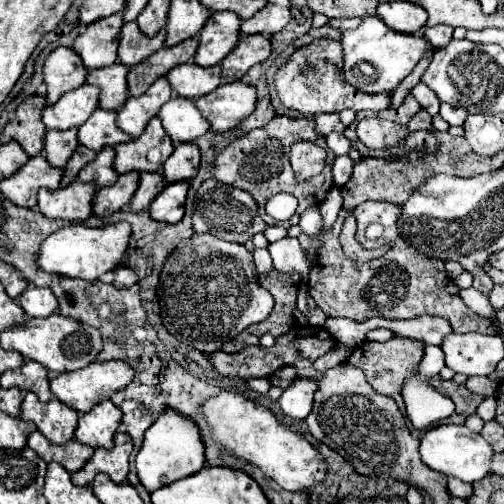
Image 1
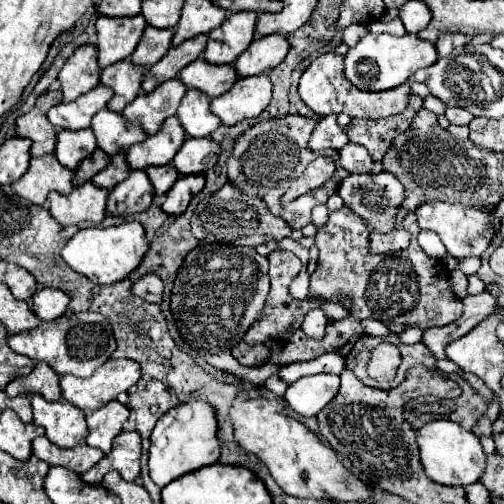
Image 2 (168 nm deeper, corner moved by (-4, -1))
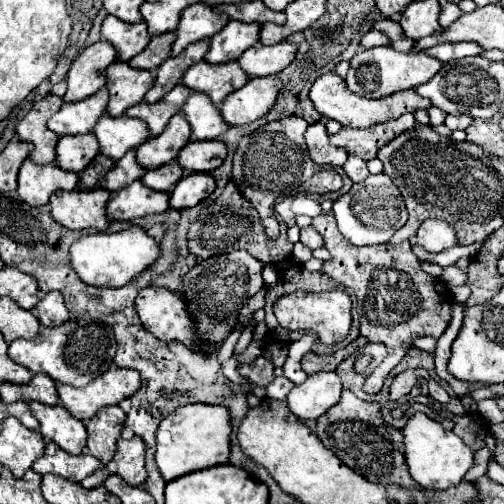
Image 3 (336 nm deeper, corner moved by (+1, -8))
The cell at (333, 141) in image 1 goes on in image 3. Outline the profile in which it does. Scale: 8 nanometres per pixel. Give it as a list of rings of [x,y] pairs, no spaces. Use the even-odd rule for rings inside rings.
[[[348,156],[348,160],[346,160],[346,164],[342,166],[344,168],[344,172],[350,176],[350,180],[352,182],[360,182],[360,180],[364,180],[364,178],[368,178],[368,168],[366,168],[366,162],[364,160],[360,160],[358,156]]]

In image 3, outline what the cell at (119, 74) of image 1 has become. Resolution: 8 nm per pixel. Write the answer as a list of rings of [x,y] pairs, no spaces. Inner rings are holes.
[[[126,62],[110,64],[106,68],[106,88],[110,92],[106,112],[110,116],[122,116],[126,108],[142,102],[144,94],[152,86],[152,72],[130,68]]]

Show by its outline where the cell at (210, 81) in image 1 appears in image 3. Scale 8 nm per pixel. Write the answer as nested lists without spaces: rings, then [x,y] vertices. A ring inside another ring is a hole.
[[[198,62],[192,64],[182,78],[184,86],[188,86],[192,92],[206,94],[216,106],[220,106],[230,92],[238,90],[246,82],[248,76],[244,76],[244,70],[236,62],[228,62],[220,66]]]

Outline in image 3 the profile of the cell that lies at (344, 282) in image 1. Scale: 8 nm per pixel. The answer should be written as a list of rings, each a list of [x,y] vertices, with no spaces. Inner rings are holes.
[[[324,212],[314,218],[312,226],[324,238],[324,248],[330,252],[332,260],[322,264],[322,274],[342,288],[352,288],[358,298],[360,312],[360,334],[368,342],[382,342],[388,348],[388,358],[366,378],[364,388],[370,394],[380,392],[388,372],[402,360],[410,342],[418,336],[440,338],[450,322],[452,296],[446,286],[422,270],[422,262],[412,252],[408,240],[396,246],[354,246],[340,236],[332,212]]]

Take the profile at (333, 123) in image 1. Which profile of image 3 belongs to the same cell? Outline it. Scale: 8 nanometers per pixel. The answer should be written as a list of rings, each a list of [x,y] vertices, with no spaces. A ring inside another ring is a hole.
[[[322,120],[312,124],[312,126],[308,126],[308,130],[306,130],[306,144],[308,144],[310,158],[316,164],[342,166],[348,154],[344,150],[336,148],[336,146],[330,146],[328,142],[330,142],[328,140],[328,132],[326,132],[326,126],[324,126]]]

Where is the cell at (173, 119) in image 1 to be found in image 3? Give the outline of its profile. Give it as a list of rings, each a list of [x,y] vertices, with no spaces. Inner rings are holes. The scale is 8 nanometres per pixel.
[[[190,94],[190,98],[182,106],[182,114],[192,128],[194,140],[214,140],[230,128],[222,122],[218,108],[208,100],[208,96]]]

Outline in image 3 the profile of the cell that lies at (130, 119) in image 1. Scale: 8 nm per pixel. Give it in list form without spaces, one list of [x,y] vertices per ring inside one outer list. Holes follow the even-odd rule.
[[[176,84],[162,100],[148,104],[148,102],[140,102],[132,108],[128,108],[124,114],[132,116],[132,118],[140,118],[148,124],[148,130],[152,136],[160,136],[162,130],[166,128],[168,120],[180,112],[184,100],[190,96],[190,90],[182,84]]]

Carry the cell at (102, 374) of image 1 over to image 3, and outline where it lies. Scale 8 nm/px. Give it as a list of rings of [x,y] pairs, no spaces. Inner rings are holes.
[[[108,370],[100,378],[92,380],[84,388],[74,388],[66,384],[58,384],[60,404],[68,408],[68,412],[88,422],[100,408],[118,404],[124,398],[130,398],[140,388],[140,374],[136,370]]]

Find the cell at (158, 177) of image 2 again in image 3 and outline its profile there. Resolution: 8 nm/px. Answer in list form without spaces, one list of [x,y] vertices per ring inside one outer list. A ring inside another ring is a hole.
[[[170,162],[170,164],[164,164],[156,170],[148,170],[140,180],[152,188],[152,190],[158,190],[158,192],[168,192],[174,188],[174,184],[184,176],[184,170],[176,164],[176,162]]]

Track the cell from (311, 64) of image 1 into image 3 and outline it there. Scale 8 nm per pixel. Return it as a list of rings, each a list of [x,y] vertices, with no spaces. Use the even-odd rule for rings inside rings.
[[[328,72],[328,74],[322,74],[316,78],[316,82],[310,88],[310,100],[322,116],[332,118],[332,120],[340,122],[342,126],[350,126],[350,128],[368,128],[368,126],[398,118],[406,112],[414,112],[416,108],[424,108],[424,110],[430,108],[430,100],[424,100],[414,90],[402,90],[402,92],[396,92],[392,96],[384,96],[378,100],[368,100],[368,98],[356,96],[356,94],[348,92],[344,80],[336,72]]]

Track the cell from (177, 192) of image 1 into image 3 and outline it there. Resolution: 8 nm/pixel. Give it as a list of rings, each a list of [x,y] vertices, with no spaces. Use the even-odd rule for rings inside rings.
[[[200,174],[200,176],[184,176],[174,190],[170,192],[170,208],[174,210],[184,210],[200,204],[204,198],[208,198],[214,192],[216,184],[210,174]]]

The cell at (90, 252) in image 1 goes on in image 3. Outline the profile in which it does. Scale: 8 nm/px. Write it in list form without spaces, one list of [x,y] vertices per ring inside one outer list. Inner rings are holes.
[[[132,226],[128,230],[106,234],[86,234],[70,246],[70,264],[78,278],[96,288],[120,288],[136,278],[142,270],[146,270],[158,258],[158,244],[150,238],[140,226]]]

